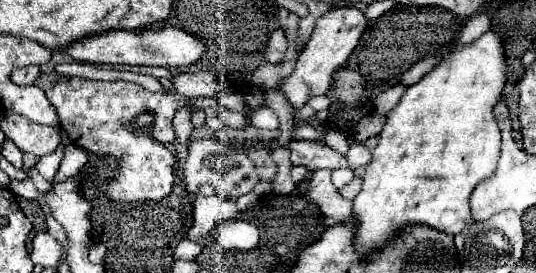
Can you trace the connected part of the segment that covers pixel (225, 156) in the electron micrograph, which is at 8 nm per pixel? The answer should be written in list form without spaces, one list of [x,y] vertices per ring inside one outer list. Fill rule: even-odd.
[[[214,138],[192,140],[192,144],[188,146],[188,158],[184,164],[184,178],[190,192],[196,192],[198,186],[202,184],[212,184],[216,188],[216,194],[220,194],[222,198],[232,198],[234,201],[238,196],[252,192],[254,184],[258,182],[252,160],[248,160],[244,152],[228,150],[224,144]]]

